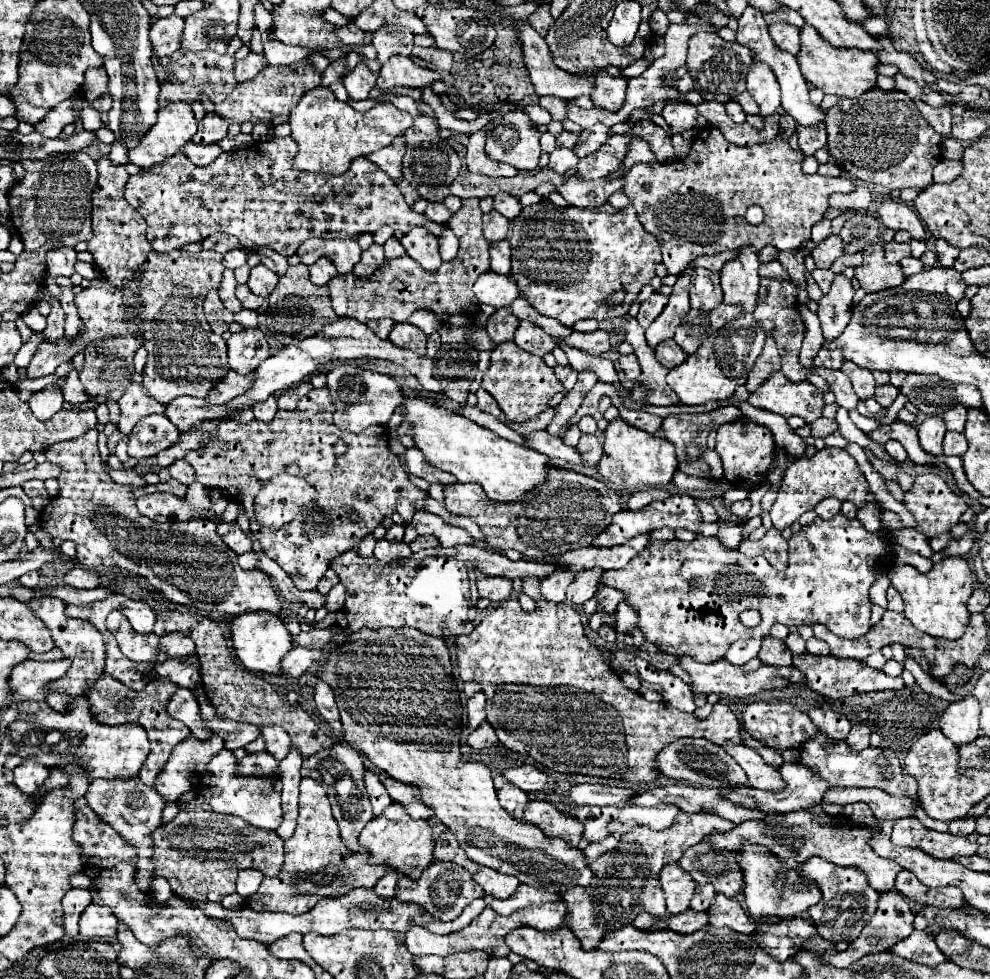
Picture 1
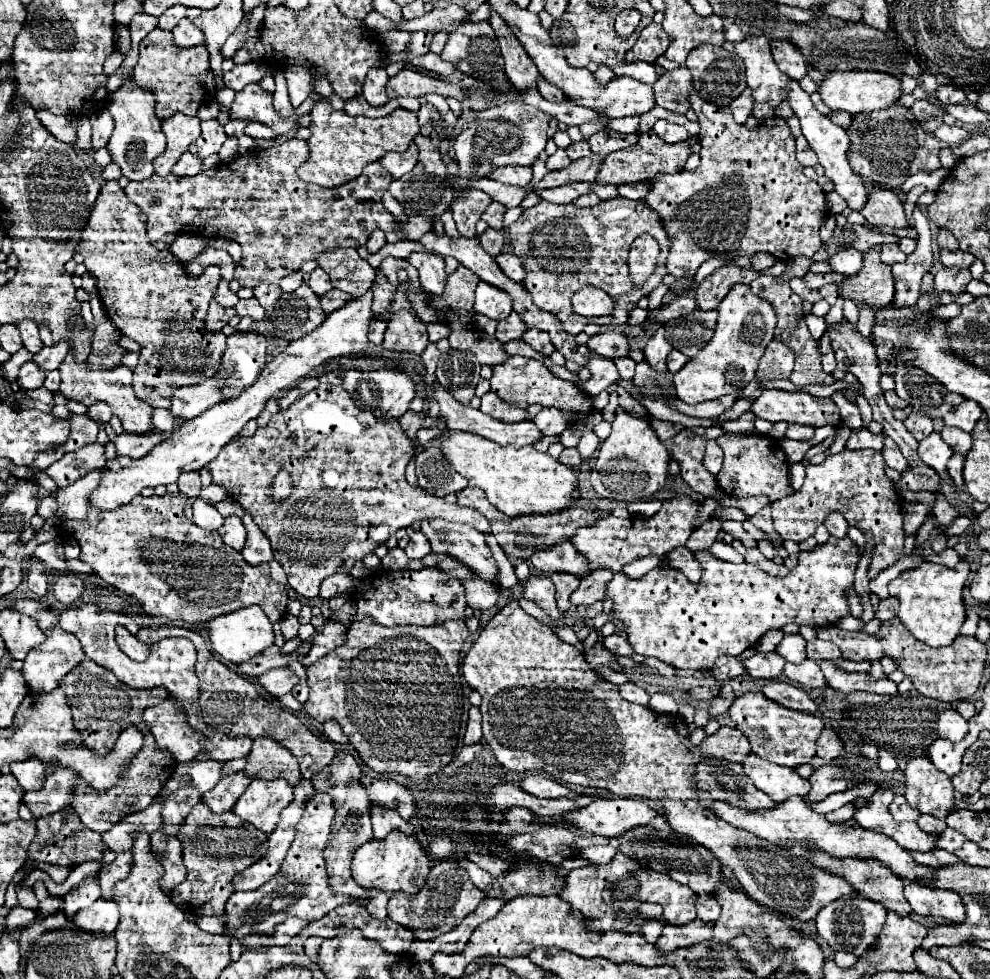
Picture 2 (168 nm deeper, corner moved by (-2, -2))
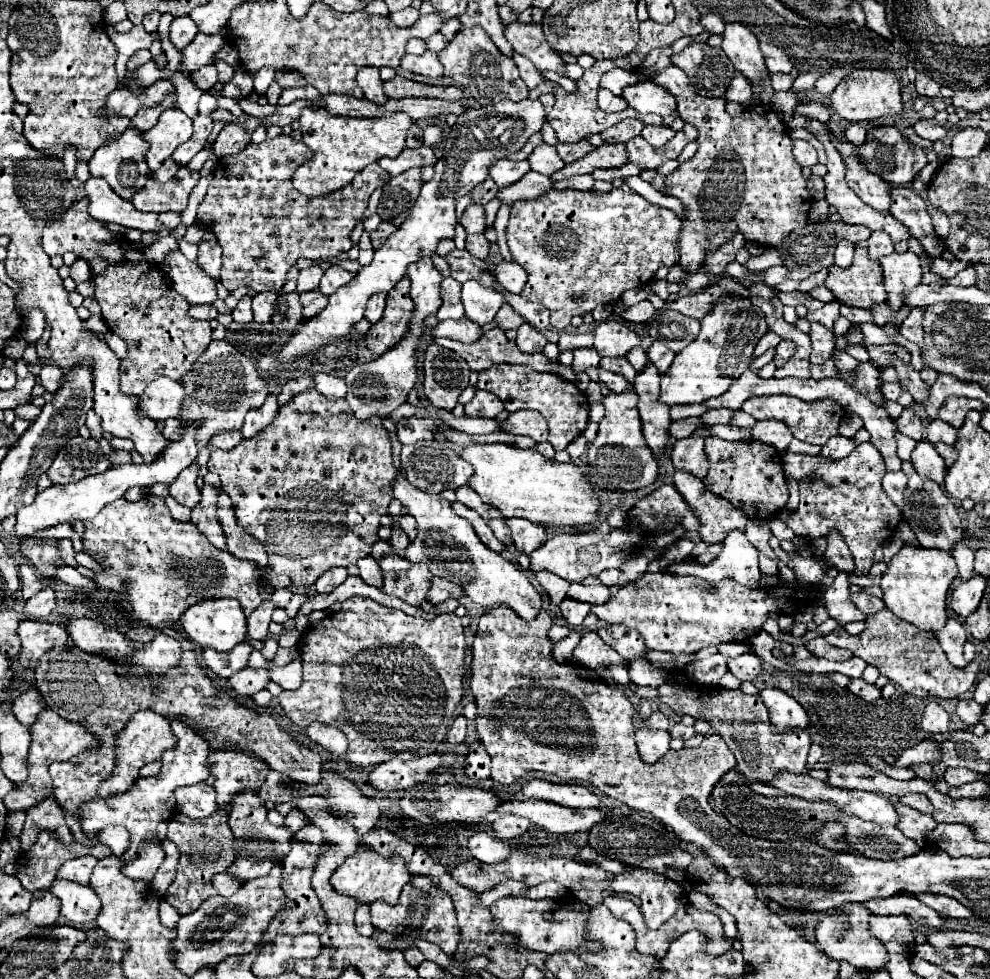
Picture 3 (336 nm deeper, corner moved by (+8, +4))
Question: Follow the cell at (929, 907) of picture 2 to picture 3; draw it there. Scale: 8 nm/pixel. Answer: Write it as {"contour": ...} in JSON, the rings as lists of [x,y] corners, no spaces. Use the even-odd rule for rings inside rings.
{"contour":[[[916,894],[914,898],[918,898],[920,902],[934,908],[940,916],[946,916],[946,918],[968,918],[968,916],[972,916],[970,910],[966,910],[966,906],[962,906],[958,900],[944,896],[944,894]]]}

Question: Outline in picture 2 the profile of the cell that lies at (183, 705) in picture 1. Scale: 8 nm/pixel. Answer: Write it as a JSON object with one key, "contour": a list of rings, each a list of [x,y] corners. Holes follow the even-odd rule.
{"contour":[[[174,700],[144,710],[144,722],[160,750],[168,750],[176,762],[190,762],[208,746],[208,740],[186,724],[186,716]]]}

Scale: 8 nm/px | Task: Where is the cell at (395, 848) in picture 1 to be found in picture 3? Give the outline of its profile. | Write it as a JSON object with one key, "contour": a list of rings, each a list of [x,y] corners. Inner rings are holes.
{"contour":[[[366,848],[364,852],[358,852],[358,854],[346,858],[346,862],[334,870],[334,874],[330,878],[330,884],[340,894],[356,896],[358,902],[372,904],[374,900],[384,900],[388,904],[396,904],[402,888],[410,880],[412,880],[412,876],[410,876],[410,872],[406,868],[406,862],[400,854],[392,854],[390,858],[384,858],[382,854],[374,852],[372,848]]]}

